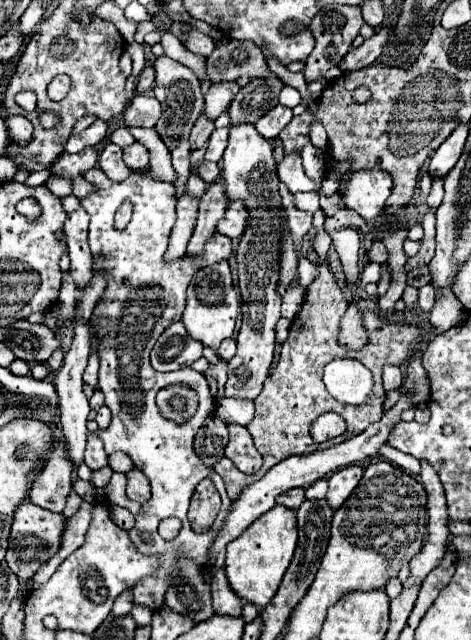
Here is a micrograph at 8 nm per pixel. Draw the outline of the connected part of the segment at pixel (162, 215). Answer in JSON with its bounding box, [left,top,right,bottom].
[81,167,233,609]

